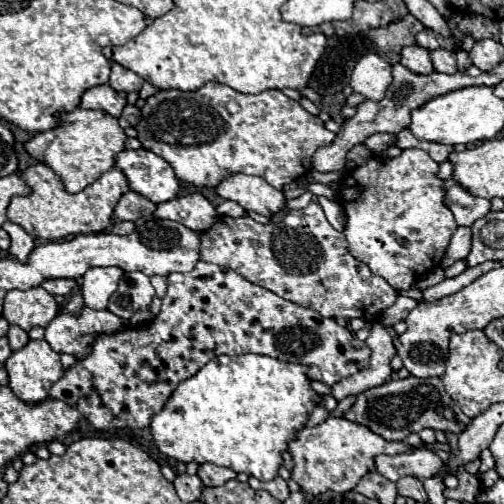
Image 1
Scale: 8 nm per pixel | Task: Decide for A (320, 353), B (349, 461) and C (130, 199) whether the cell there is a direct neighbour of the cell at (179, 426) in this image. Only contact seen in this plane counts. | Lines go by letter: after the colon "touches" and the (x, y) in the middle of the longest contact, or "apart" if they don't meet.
A: touches (230, 355)
B: touches (293, 437)
C: apart

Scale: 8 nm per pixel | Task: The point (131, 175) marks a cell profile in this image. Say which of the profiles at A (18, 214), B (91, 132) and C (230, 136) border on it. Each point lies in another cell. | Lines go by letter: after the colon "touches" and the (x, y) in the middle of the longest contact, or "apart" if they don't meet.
A: touches (123, 175)
B: touches (115, 155)
C: touches (165, 161)

